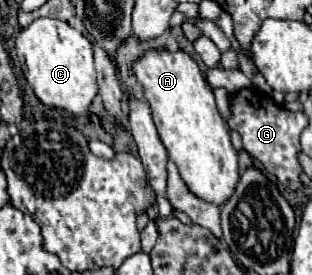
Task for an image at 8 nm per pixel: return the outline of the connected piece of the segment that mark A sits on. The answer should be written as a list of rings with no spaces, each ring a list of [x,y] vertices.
[[[149,51],[133,65],[137,79],[143,83],[143,97],[153,109],[153,121],[159,137],[175,161],[181,179],[189,191],[213,205],[223,205],[239,181],[237,151],[229,139],[229,125],[219,115],[211,87],[203,71],[185,51]]]

